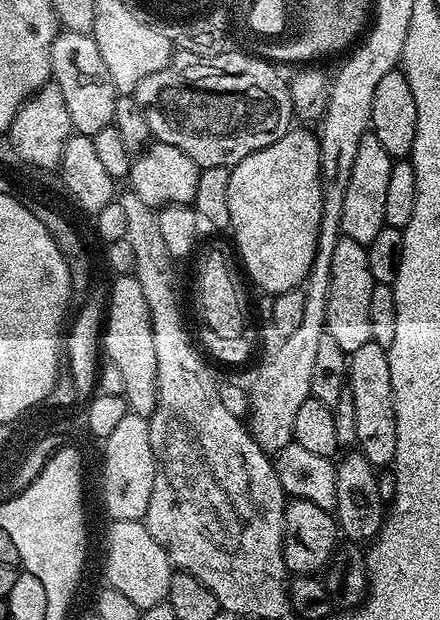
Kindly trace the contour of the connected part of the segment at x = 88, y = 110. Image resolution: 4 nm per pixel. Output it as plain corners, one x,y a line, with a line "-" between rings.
60,30
51,46
51,79
61,89
61,97
65,97
72,128
78,134
93,136
114,124
115,86
109,81
109,69
105,69
105,61
91,34

